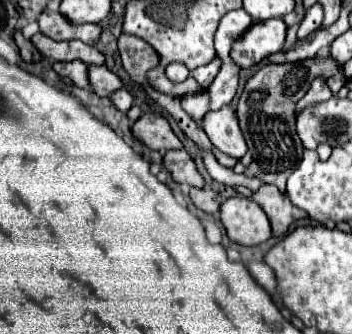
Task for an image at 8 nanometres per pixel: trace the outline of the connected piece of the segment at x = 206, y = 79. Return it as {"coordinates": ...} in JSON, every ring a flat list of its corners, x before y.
{"coordinates":[[214,58,210,64,206,64,206,66,200,66,200,68,196,68,194,72,192,72,192,76,196,78,196,82,200,84,200,86,204,86,204,90,208,90,208,86,212,84,212,80,214,80,214,76,218,74,218,70,220,70,220,58]]}

